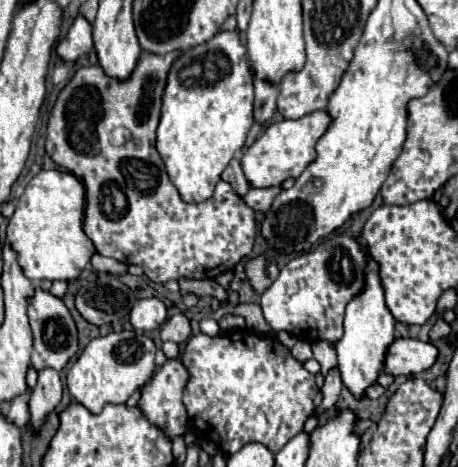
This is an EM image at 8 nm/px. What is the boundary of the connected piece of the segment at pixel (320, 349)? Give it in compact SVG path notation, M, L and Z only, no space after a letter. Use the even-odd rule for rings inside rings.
M318 340L318 342L312 344L312 352L314 352L314 358L320 362L324 376L328 376L328 372L338 366L336 364L336 350L334 350L332 342Z

